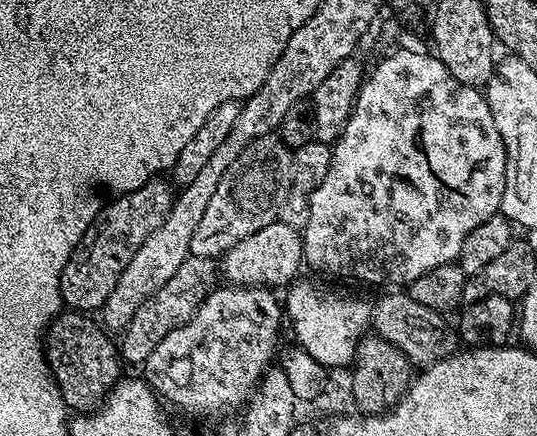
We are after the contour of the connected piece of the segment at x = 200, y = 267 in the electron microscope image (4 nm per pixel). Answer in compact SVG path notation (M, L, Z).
M190 255L181 264L179 271L175 271L175 275L171 275L171 279L167 279L167 283L163 283L163 287L159 287L159 291L153 294L151 300L139 303L135 315L129 320L129 324L124 330L125 338L119 341L120 356L128 364L129 361L133 365L139 364L140 361L141 364L148 362L151 351L155 351L158 343L172 329L177 329L193 317L193 312L205 302L206 297L214 288L213 262L215 261L212 256Z

